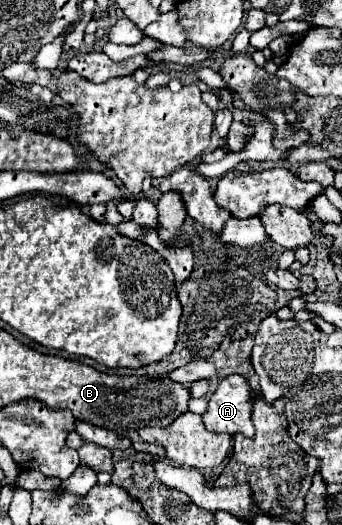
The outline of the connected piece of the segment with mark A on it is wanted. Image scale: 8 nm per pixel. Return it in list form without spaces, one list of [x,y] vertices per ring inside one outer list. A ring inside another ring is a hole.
[[[239,374],[223,378],[215,392],[207,400],[207,412],[201,416],[203,424],[211,432],[241,432],[253,436],[255,428],[251,422],[251,386]]]

